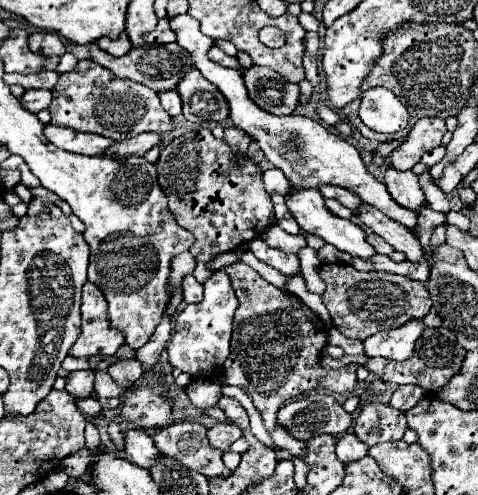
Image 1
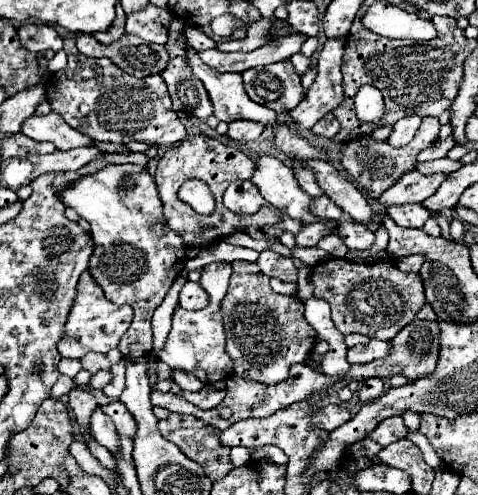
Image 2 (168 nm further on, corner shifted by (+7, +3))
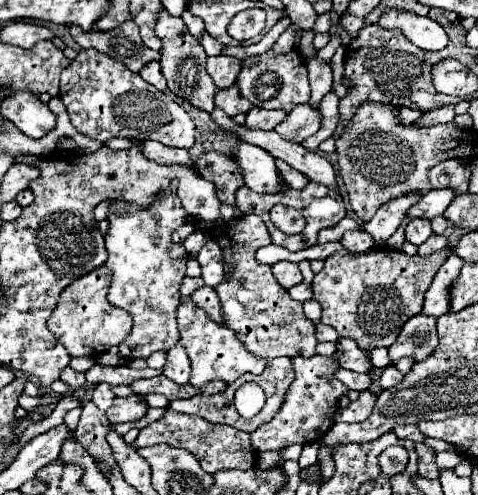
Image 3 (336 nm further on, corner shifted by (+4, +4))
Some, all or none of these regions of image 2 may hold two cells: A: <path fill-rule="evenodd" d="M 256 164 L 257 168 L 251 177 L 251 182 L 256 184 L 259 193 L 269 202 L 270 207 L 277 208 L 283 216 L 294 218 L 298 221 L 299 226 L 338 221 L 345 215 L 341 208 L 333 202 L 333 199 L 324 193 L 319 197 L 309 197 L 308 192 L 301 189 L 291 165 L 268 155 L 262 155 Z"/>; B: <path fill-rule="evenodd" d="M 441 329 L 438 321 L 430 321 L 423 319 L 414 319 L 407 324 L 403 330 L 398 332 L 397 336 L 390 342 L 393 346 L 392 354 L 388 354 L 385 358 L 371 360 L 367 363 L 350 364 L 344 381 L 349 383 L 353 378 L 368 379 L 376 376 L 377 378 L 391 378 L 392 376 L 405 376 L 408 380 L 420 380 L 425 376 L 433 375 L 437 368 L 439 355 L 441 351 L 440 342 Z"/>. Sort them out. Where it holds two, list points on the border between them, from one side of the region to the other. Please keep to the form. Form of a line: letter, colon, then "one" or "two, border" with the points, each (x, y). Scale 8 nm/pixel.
A: two, border (313, 198), (309, 209), (324, 220)
B: one

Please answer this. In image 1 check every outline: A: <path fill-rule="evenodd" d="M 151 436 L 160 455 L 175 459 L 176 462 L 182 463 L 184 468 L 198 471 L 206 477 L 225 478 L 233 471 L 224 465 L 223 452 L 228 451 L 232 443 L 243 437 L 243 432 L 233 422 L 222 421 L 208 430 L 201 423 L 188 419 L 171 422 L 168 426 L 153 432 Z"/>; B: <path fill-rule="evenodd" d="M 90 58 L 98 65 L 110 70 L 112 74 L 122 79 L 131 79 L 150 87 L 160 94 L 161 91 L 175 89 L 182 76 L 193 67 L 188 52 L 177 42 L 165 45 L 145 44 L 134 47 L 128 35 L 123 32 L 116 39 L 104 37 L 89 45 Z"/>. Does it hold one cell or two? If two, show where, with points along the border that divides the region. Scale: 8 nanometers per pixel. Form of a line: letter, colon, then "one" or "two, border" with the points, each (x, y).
A: two, border (208, 430), (206, 433), (207, 440), (222, 452)
B: two, border (96, 42), (98, 46), (113, 56), (121, 56), (133, 46)

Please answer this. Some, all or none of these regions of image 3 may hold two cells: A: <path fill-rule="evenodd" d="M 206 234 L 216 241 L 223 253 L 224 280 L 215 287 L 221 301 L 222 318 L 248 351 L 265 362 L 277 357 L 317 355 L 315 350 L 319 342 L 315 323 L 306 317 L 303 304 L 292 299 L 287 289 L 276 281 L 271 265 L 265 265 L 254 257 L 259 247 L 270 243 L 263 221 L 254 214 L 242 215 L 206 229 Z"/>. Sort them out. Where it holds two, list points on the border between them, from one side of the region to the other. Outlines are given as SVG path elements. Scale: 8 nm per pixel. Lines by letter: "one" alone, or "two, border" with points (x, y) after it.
A: one

